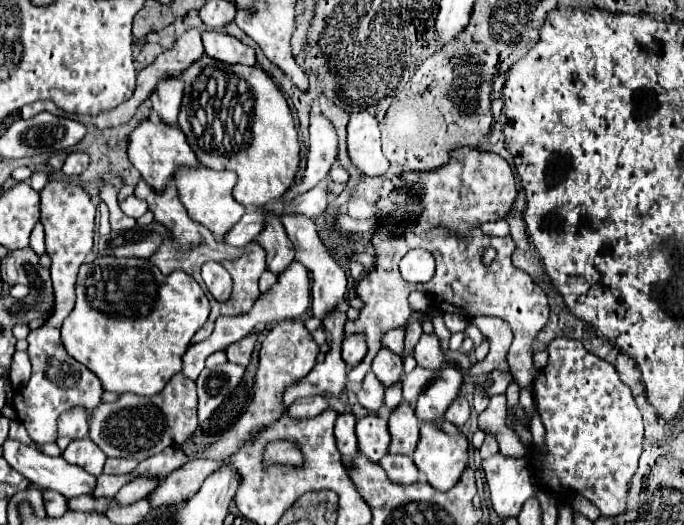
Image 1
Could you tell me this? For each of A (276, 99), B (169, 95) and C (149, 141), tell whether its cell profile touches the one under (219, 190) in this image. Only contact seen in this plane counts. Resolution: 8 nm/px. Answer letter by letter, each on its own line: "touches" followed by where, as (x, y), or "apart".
A: touches (234, 185)
B: apart
C: touches (184, 168)

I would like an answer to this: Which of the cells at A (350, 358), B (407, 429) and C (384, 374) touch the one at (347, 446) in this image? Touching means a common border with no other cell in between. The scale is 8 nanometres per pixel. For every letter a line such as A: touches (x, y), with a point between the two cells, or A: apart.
A: apart
B: apart
C: apart

